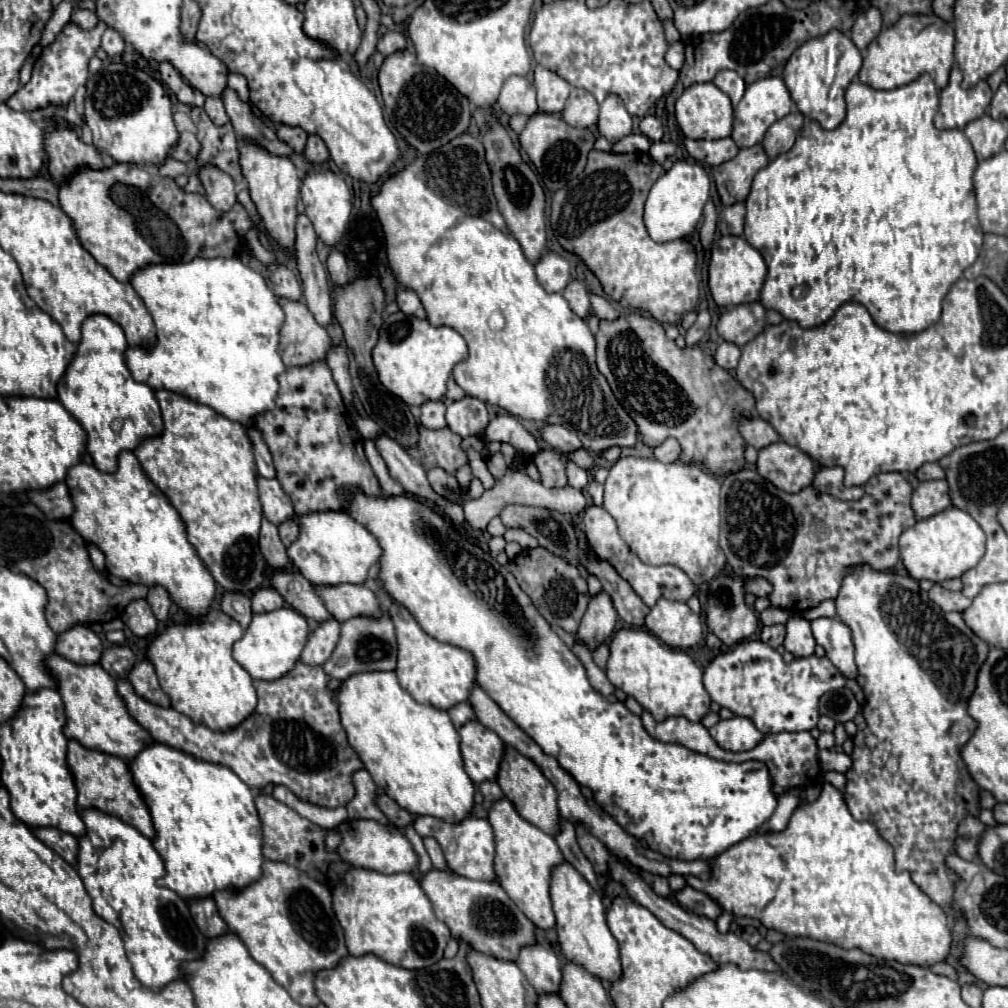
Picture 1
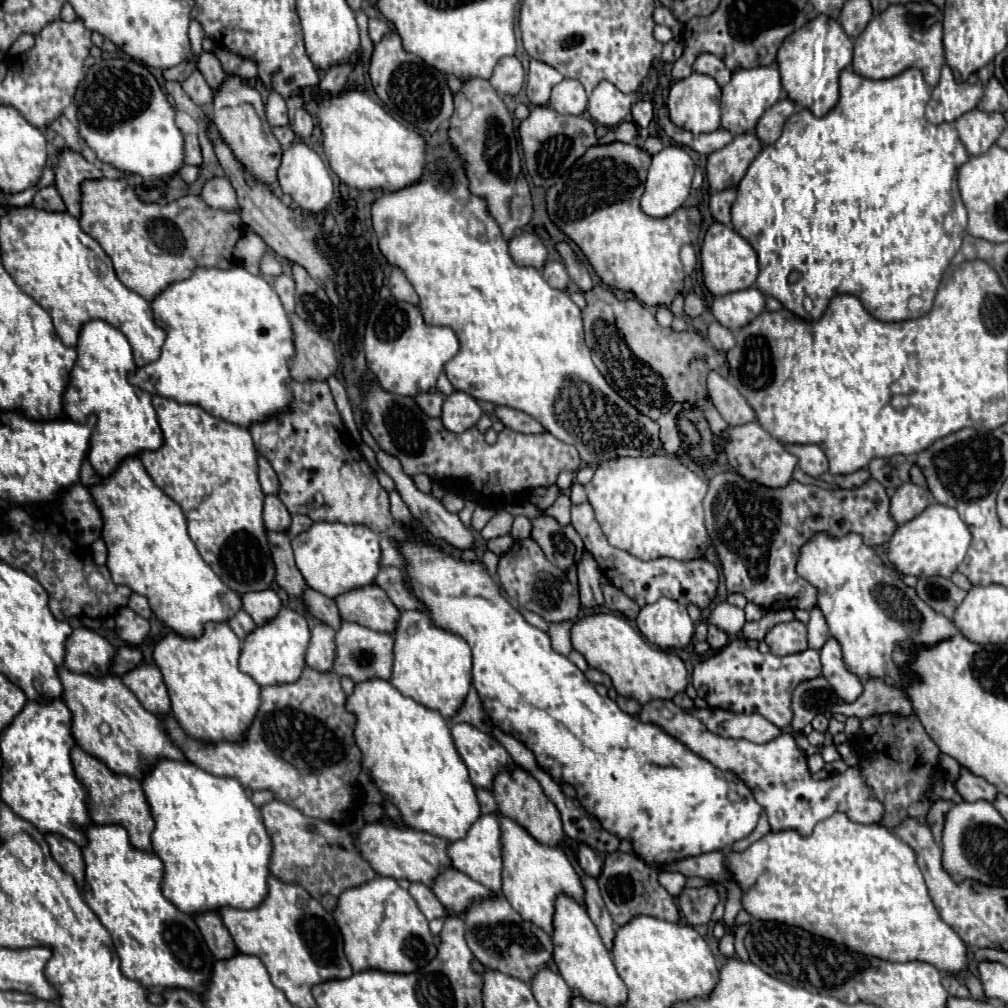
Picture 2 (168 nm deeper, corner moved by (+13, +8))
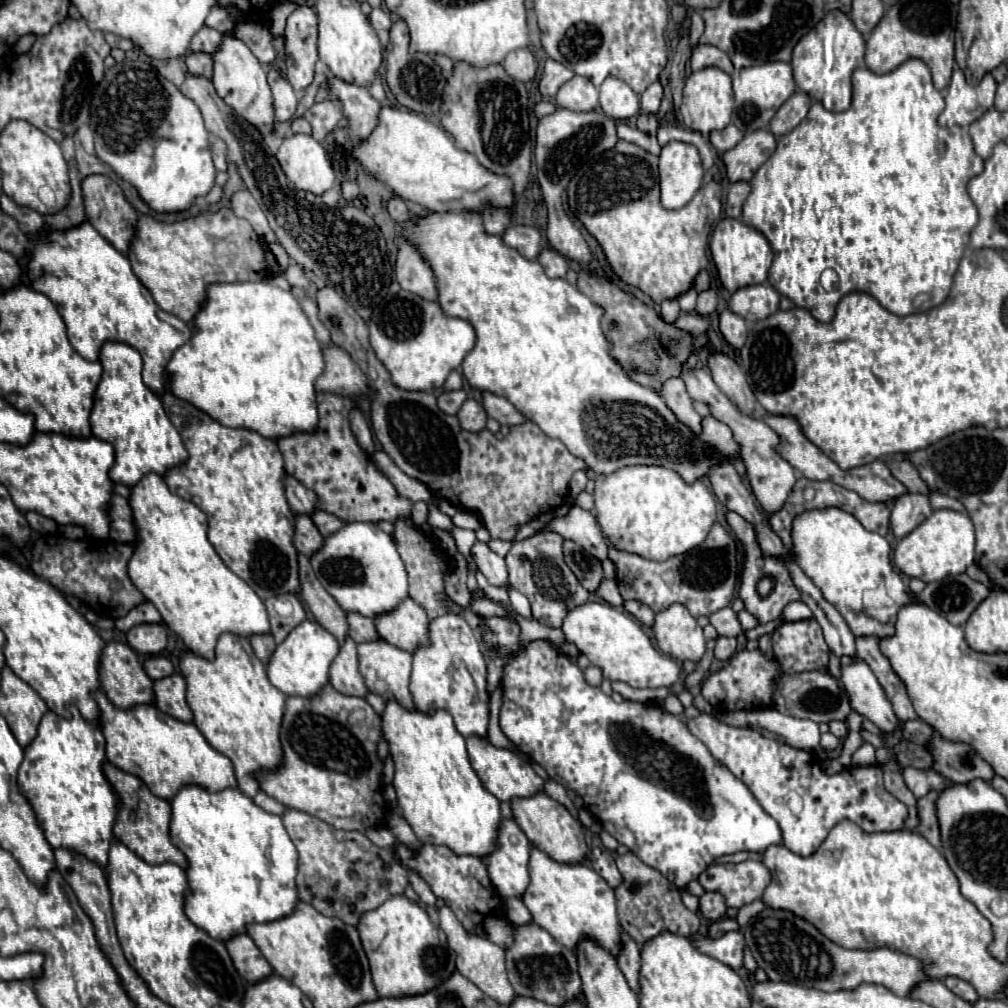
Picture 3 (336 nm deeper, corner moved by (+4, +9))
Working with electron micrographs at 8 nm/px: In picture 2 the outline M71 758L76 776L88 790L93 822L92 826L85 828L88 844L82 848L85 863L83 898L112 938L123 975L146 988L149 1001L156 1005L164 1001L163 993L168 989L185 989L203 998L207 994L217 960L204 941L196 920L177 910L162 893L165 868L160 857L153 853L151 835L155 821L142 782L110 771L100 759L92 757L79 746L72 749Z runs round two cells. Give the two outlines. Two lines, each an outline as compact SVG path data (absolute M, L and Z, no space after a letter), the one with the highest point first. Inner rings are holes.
M79 746L71 752L74 772L88 790L91 819L95 825L120 825L128 832L129 841L134 849L153 852L151 835L155 828L150 804L148 804L142 782L138 779L110 771L100 759L92 757Z
M95 825L85 828L86 837L88 838L88 844L82 848L82 856L85 863L85 881L82 888L84 902L98 917L100 923L106 927L110 938L112 938L112 944L114 944L114 949L119 957L119 963L121 971L125 977L128 979L136 981L146 988L148 991L148 999L156 1005L161 1004L164 1001L163 993L168 989L185 989L186 992L192 993L192 995L200 996L203 998L203 995L207 994L207 986L210 985L211 976L215 970L216 959L212 953L211 948L208 947L204 937L200 931L198 925L196 925L196 920L190 915L185 915L183 911L177 910L176 906L173 906L172 903L168 902L168 899L164 897L162 893L162 882L164 877L164 863L160 860L160 857L156 853L150 852L145 853L138 849L134 849L129 841L128 832L126 829L120 825Z

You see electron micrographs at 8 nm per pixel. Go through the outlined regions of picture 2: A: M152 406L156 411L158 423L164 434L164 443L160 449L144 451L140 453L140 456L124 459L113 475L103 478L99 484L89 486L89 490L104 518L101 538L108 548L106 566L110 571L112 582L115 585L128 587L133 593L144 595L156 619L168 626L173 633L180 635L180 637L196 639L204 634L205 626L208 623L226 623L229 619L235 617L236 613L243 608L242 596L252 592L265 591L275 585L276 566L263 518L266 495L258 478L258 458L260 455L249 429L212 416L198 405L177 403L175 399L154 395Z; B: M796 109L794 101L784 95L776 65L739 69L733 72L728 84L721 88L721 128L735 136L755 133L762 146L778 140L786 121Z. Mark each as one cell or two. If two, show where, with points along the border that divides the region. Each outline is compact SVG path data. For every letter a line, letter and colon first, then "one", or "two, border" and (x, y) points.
A: two, border (139, 456), (150, 478), (183, 512), (187, 532), (201, 558), (223, 582), (241, 596)
B: two, border (784, 96), (762, 114), (756, 123), (755, 132)

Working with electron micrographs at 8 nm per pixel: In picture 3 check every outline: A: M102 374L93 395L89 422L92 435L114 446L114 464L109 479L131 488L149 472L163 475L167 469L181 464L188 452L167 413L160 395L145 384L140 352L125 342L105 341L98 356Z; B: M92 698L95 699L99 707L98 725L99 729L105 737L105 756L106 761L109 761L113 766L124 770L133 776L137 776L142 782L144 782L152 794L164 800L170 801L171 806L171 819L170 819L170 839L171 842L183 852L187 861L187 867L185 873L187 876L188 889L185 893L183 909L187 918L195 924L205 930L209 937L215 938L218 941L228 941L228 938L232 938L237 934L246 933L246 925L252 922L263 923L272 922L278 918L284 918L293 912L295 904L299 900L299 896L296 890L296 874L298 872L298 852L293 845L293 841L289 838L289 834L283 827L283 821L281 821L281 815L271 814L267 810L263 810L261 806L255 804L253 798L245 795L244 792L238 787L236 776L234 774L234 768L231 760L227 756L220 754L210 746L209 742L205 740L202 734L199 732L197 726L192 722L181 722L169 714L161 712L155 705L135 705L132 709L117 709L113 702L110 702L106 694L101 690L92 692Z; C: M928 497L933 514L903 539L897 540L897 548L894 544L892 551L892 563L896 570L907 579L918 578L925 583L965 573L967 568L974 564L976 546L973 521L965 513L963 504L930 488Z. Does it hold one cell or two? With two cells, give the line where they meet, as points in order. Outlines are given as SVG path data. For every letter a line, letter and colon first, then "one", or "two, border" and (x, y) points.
A: one
B: two, border (237, 787), (225, 787), (216, 791), (210, 791), (197, 783), (185, 783), (170, 800)
C: two, border (934, 510), (950, 508), (964, 512)

